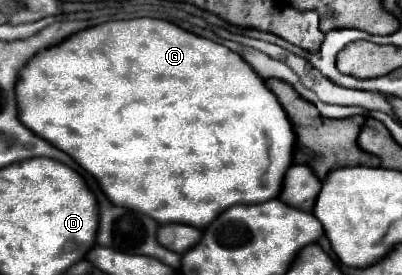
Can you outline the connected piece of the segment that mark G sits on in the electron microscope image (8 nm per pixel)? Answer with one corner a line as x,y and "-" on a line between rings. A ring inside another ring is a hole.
161,19
107,21
83,29
81,33
73,33
73,37
67,37
65,41
61,41
61,45
53,45
37,53
37,57
31,57
29,65
21,69
21,77
17,79
17,117
27,129
31,129
57,149
65,151
69,157
73,157
77,165
93,175
109,201
113,201
113,205
137,209
153,217
157,223
185,223
197,229
205,229
215,217
237,203
265,203
269,199
275,199
281,191
281,179
291,167
291,149
295,141
293,127
279,101
265,87
263,79
237,53

